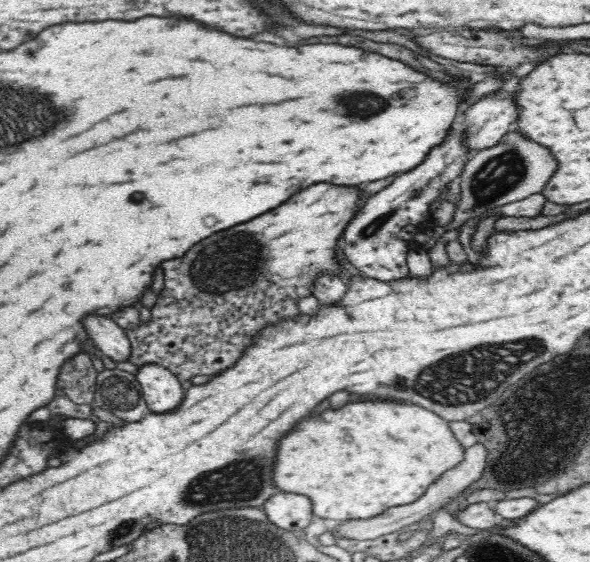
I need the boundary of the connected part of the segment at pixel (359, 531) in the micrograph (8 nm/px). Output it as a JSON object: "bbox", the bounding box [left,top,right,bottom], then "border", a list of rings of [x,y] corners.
{"bbox":[330,444,486,546],"border":[[[474,444],[472,448],[464,450],[462,460],[460,460],[456,466],[448,468],[434,484],[430,484],[430,486],[426,488],[426,492],[424,492],[416,502],[386,508],[382,514],[372,516],[372,518],[356,518],[356,520],[346,520],[346,522],[342,520],[342,524],[338,524],[334,530],[330,530],[330,534],[336,536],[336,540],[340,538],[344,544],[352,546],[352,544],[356,544],[358,540],[376,540],[376,538],[380,538],[380,536],[398,532],[398,530],[402,530],[402,528],[406,528],[406,526],[410,526],[410,524],[414,524],[414,522],[420,522],[420,520],[422,520],[424,516],[428,516],[430,512],[436,512],[442,504],[446,506],[448,498],[456,498],[458,492],[466,490],[472,482],[480,480],[484,466],[486,466],[486,448],[484,448],[484,444]]]}

